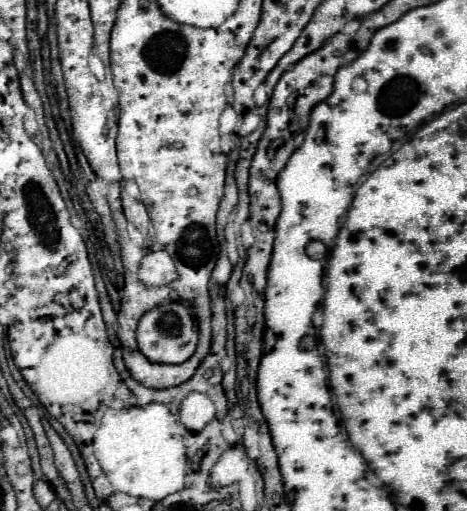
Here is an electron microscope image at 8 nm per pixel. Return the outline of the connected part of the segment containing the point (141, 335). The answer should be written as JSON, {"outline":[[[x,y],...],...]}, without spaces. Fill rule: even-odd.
{"outline":[[[165,302],[143,314],[137,326],[137,344],[151,362],[181,364],[189,360],[197,348],[197,320],[187,306],[179,302]]]}

